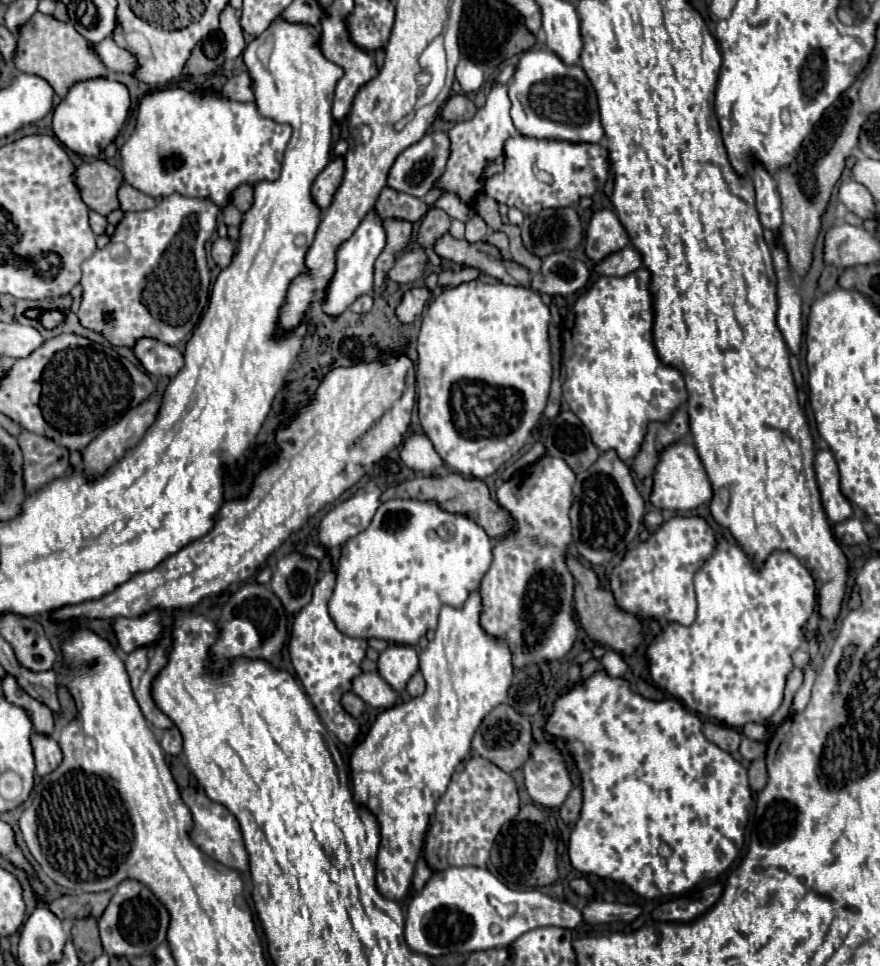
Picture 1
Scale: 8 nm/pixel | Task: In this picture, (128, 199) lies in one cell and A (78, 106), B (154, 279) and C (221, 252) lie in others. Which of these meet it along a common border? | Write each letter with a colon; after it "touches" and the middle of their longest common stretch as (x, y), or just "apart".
A: apart
B: touches (143, 209)
C: apart

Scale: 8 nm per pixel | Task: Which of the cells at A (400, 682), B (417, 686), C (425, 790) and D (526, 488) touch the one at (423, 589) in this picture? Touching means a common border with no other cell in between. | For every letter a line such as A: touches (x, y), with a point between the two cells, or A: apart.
A: touches (401, 644)
B: apart
C: touches (452, 606)
D: touches (490, 564)

